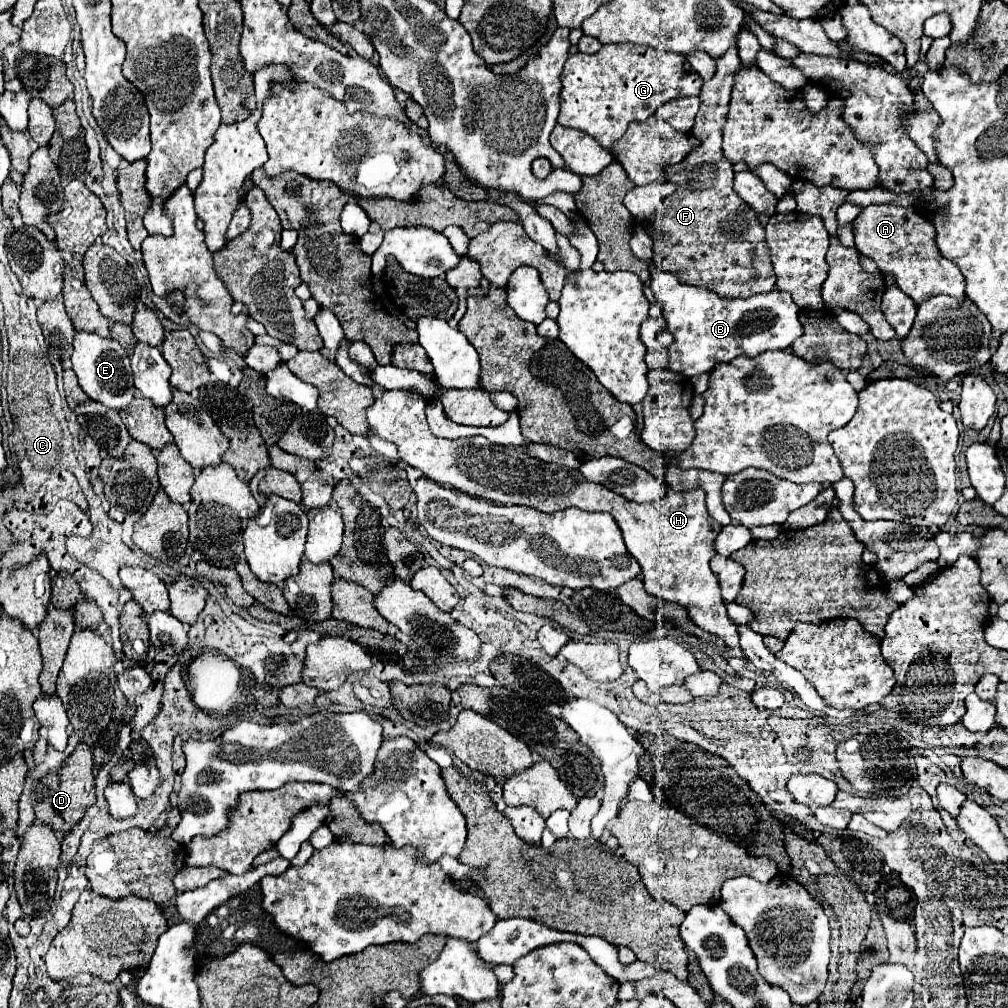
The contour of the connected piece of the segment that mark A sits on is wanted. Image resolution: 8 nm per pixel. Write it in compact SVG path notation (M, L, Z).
M870 205L854 219L854 237L858 251L876 261L882 273L894 275L896 285L908 297L912 297L914 303L920 305L940 293L950 297L964 297L964 277L960 269L940 255L934 243L932 225L920 217L916 207Z

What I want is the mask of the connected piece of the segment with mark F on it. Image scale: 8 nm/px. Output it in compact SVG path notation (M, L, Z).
M736 47L724 55L724 59L716 61L716 73L710 81L702 85L700 91L700 111L696 115L696 123L690 131L690 137L698 141L698 147L692 147L692 151L676 165L666 169L666 181L676 185L676 191L664 199L660 205L660 211L652 215L652 219L644 221L644 231L652 237L654 241L654 261L658 267L668 269L676 273L676 277L688 285L698 285L704 289L710 289L718 293L720 297L736 299L736 297L752 297L758 293L766 293L774 289L776 277L772 271L770 263L770 251L766 245L764 237L764 227L758 221L756 211L752 211L732 189L734 181L734 171L732 163L724 157L722 153L722 131L728 115L728 103L730 103L730 93L734 87L734 75L736 69L740 69L740 57Z

